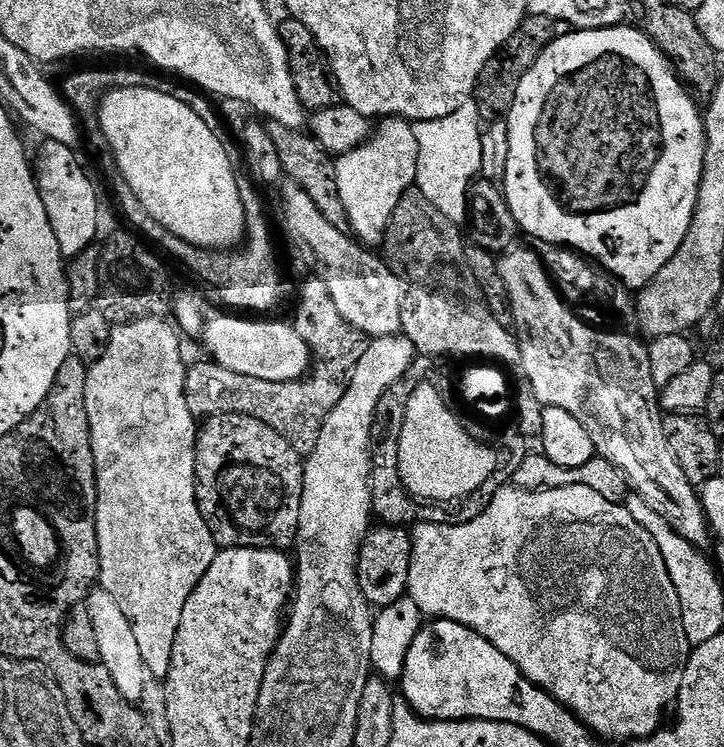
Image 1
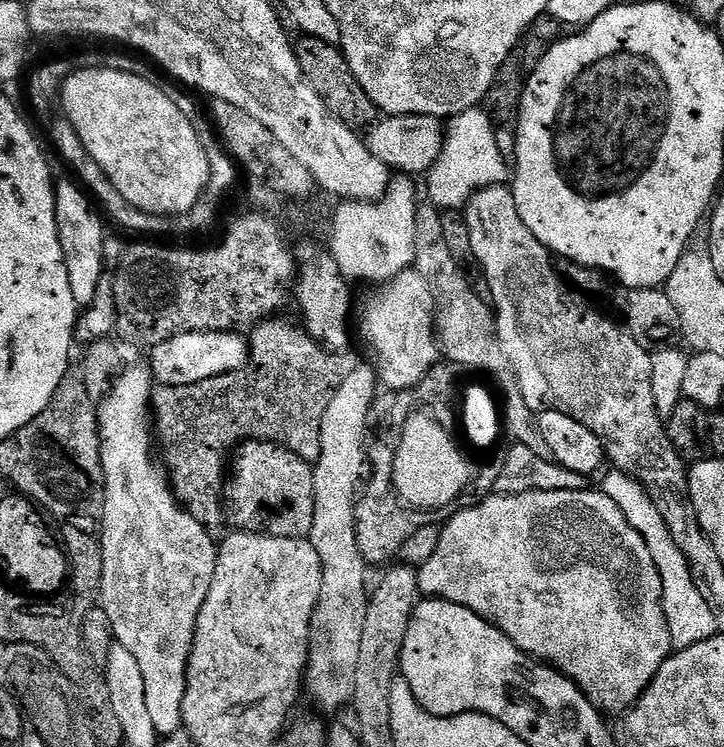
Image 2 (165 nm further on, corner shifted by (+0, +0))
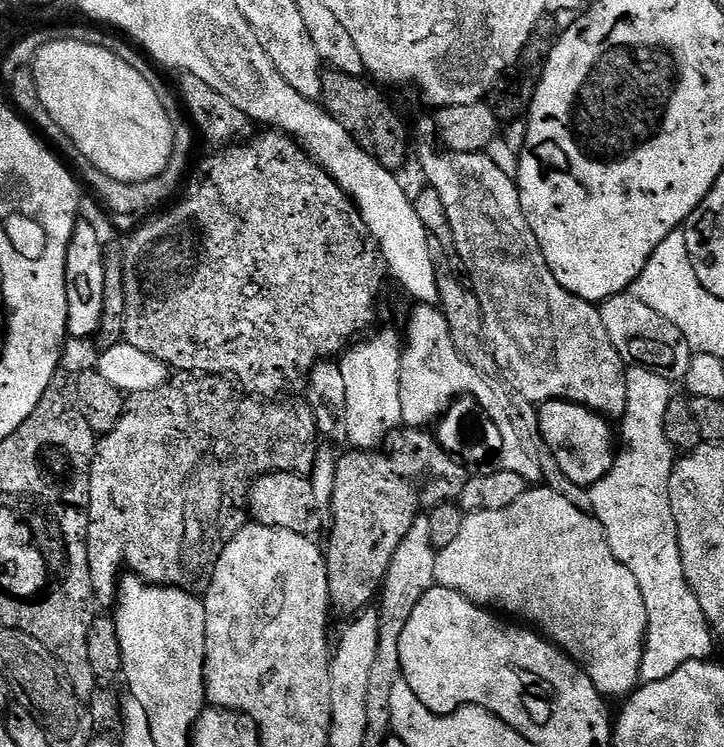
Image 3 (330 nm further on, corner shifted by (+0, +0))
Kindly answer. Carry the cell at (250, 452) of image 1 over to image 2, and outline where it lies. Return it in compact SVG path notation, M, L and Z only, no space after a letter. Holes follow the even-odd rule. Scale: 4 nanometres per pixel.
M249 440L237 447L224 482L224 518L235 531L257 532L274 538L302 540L311 537L314 522L314 478L313 465L287 452L278 444L267 444L264 440Z

